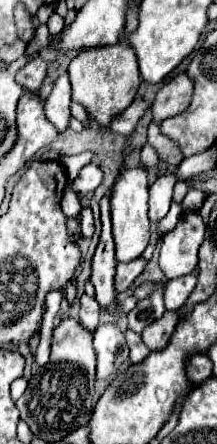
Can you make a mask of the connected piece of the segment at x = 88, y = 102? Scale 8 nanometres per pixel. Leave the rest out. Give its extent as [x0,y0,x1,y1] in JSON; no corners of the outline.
[68,42,140,128]

